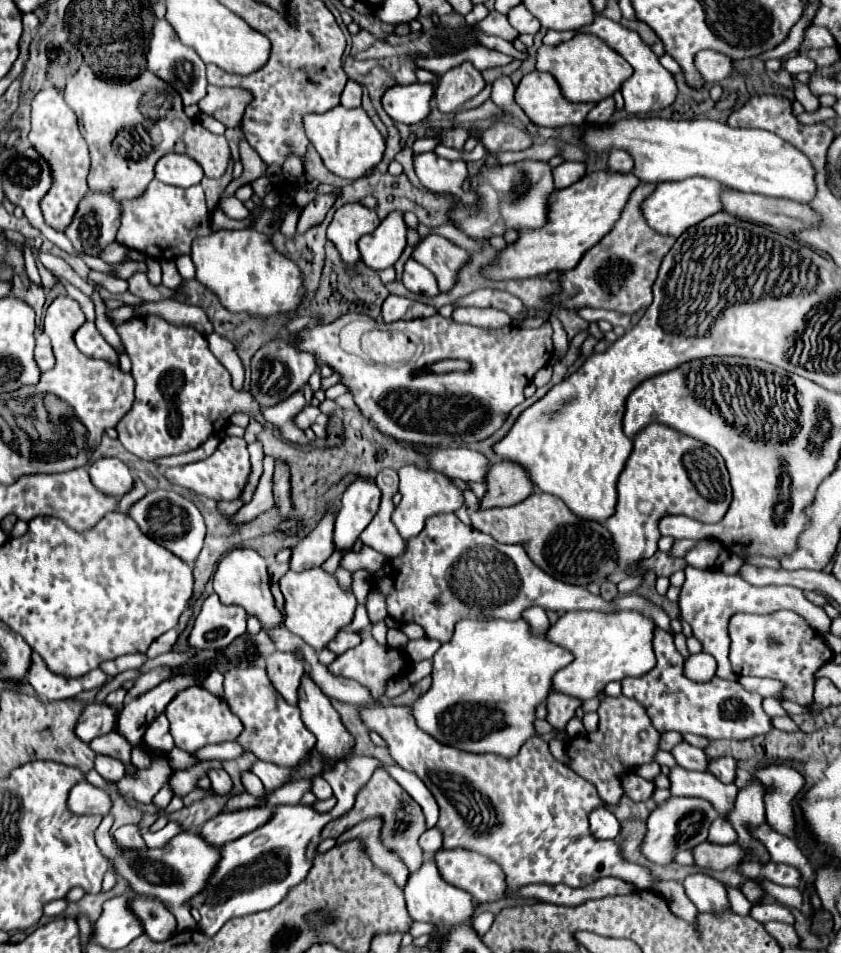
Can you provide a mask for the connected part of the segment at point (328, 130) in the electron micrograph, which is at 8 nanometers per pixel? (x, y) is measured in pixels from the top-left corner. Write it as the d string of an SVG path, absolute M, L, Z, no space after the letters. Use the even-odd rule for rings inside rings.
M333 108L323 114L303 114L303 126L309 142L315 146L315 150L321 154L323 164L327 170L337 174L339 178L345 180L357 180L369 170L375 168L375 164L381 160L383 150L385 150L385 138L381 132L375 128L371 118L363 108ZM341 146L341 148L337 148Z

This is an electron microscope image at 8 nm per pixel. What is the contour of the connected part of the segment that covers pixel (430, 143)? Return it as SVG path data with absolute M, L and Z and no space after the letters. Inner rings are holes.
M419 137L414 142L412 149L414 154L432 151L439 145L439 138Z

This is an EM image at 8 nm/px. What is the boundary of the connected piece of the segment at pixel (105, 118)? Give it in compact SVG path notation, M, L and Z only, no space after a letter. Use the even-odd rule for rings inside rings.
M83 64L67 80L63 98L77 114L81 136L89 146L89 188L95 192L111 194L117 200L137 198L153 180L157 160L169 152L197 160L207 178L219 178L227 170L231 150L225 136L211 134L199 120L187 118L179 94L163 84L163 80L157 80L149 70L129 84L111 84Z

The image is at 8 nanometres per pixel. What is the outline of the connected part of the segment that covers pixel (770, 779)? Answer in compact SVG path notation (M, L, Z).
M765 766L754 770L767 788L767 822L787 836L793 836L793 810L791 800L803 788L803 776L789 766Z

